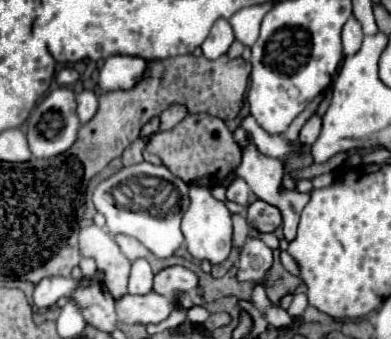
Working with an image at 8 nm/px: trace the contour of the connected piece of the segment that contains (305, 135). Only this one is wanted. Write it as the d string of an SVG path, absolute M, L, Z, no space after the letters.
M311 116L311 118L305 122L305 126L301 128L299 140L301 140L303 144L311 146L311 144L317 140L319 132L321 132L321 118L319 118L319 116Z

